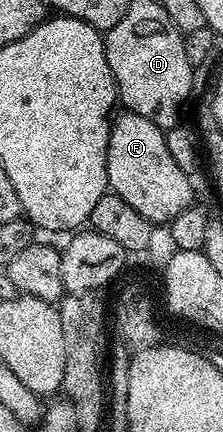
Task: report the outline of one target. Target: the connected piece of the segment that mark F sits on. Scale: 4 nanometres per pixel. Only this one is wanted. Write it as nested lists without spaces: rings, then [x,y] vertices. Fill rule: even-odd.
[[[130,112],[120,113],[120,118],[116,117],[111,124],[111,135],[109,136],[109,152],[107,153],[107,184],[110,193],[121,196],[121,200],[125,200],[125,204],[129,204],[134,211],[139,212],[141,216],[145,216],[145,220],[149,220],[152,224],[171,223],[181,211],[189,205],[192,205],[193,198],[191,198],[191,182],[192,179],[185,173],[181,172],[181,168],[177,168],[177,163],[174,162],[172,154],[169,153],[169,144],[167,143],[167,136],[157,124],[153,124],[153,120],[145,120],[145,116],[137,116]]]

